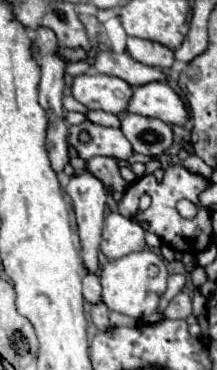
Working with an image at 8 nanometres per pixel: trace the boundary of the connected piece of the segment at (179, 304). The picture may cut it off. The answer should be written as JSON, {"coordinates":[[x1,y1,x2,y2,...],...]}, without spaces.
{"coordinates":[[180,292,180,294,176,294,172,300,170,300,170,304,168,304,168,308,164,310,164,316,166,318,188,318,192,314,192,300,190,300,190,296,188,294,184,294,184,292]]}

